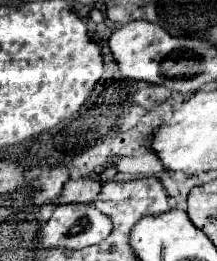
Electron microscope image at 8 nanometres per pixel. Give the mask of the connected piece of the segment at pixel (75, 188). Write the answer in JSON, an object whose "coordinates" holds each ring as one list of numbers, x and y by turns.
{"coordinates":[[78,179,78,181,68,181,64,185,62,197,58,199,58,203,92,203,98,193,100,193,102,185,100,181,92,181,92,179]]}

